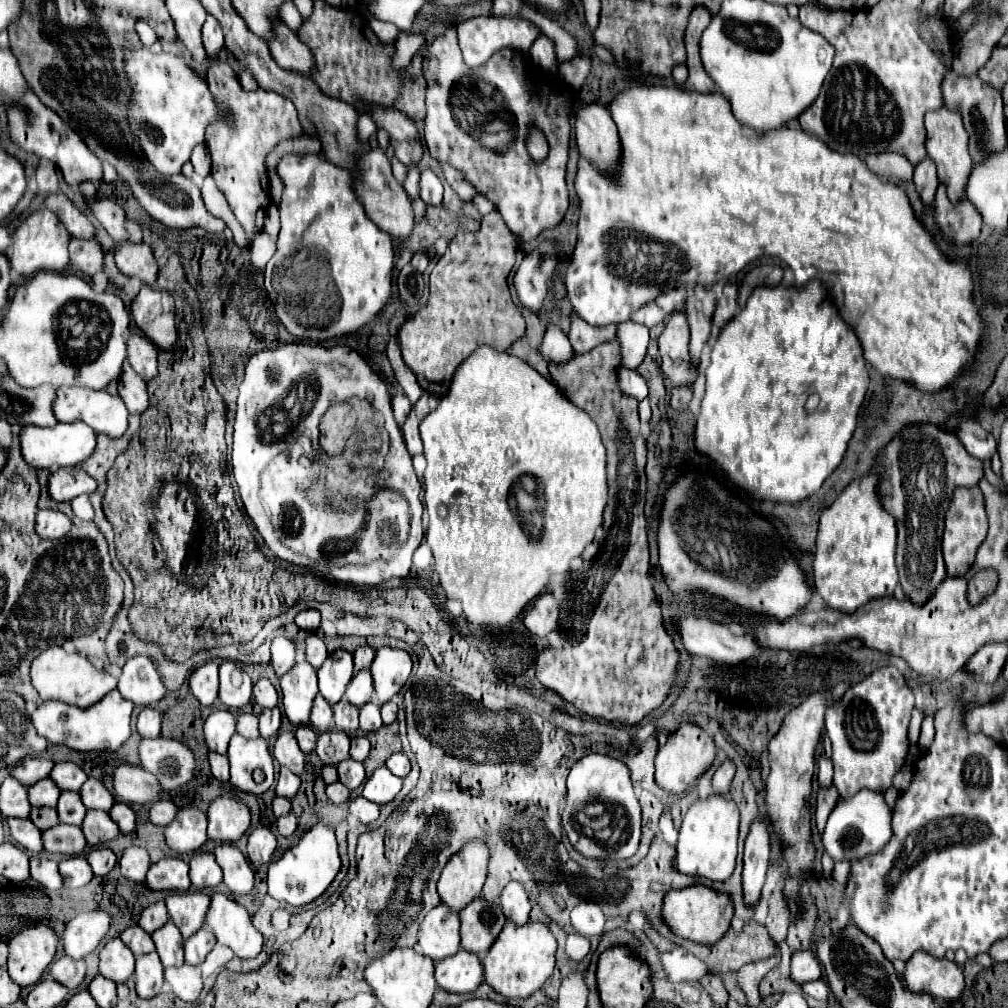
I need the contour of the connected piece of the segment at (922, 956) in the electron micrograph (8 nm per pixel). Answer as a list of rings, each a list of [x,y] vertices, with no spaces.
[[[925,952],[913,954],[905,966],[905,984],[911,992],[925,992],[941,1000],[955,1002],[965,988],[961,968],[947,958],[929,958]]]

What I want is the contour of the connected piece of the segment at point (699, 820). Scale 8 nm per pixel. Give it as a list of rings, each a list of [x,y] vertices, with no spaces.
[[[727,794],[693,802],[679,830],[677,870],[689,876],[725,882],[735,868],[737,836],[739,836],[739,810],[737,804],[731,798],[727,798]]]

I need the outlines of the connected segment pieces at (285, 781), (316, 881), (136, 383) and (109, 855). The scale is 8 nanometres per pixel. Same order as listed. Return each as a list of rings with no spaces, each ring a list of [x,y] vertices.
[[[281,768],[281,772],[279,772],[279,780],[277,780],[277,788],[275,788],[277,796],[293,798],[293,796],[297,794],[299,786],[301,786],[301,778],[297,778],[297,776],[293,776],[293,772]]]
[[[315,824],[299,840],[297,846],[289,848],[277,862],[269,864],[269,872],[267,872],[269,896],[281,904],[289,904],[295,908],[305,906],[305,904],[313,902],[315,898],[319,898],[329,888],[329,884],[337,876],[339,868],[341,868],[341,858],[337,852],[335,832],[325,824]]]
[[[123,364],[123,374],[119,378],[119,396],[125,402],[129,414],[143,414],[149,406],[149,394],[145,380],[133,374],[129,364]]]
[[[93,848],[87,854],[87,862],[89,862],[91,870],[93,870],[93,876],[99,876],[99,878],[107,876],[113,870],[115,860],[117,858],[115,858],[113,850],[109,850],[109,848]]]

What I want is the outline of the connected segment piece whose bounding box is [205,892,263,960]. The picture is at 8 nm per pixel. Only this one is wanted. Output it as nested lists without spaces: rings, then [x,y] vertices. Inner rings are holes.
[[[213,894],[205,922],[207,928],[215,934],[217,942],[231,948],[233,954],[241,960],[255,958],[263,948],[263,936],[251,924],[247,910],[225,894]]]

